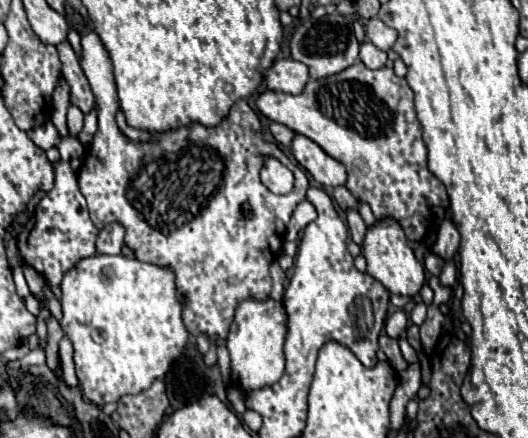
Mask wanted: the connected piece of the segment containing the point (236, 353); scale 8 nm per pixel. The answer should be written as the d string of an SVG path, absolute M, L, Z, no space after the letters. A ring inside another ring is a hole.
M245 298L237 310L227 336L227 350L231 354L231 372L245 390L275 384L285 370L283 344L287 338L287 312L281 300Z

